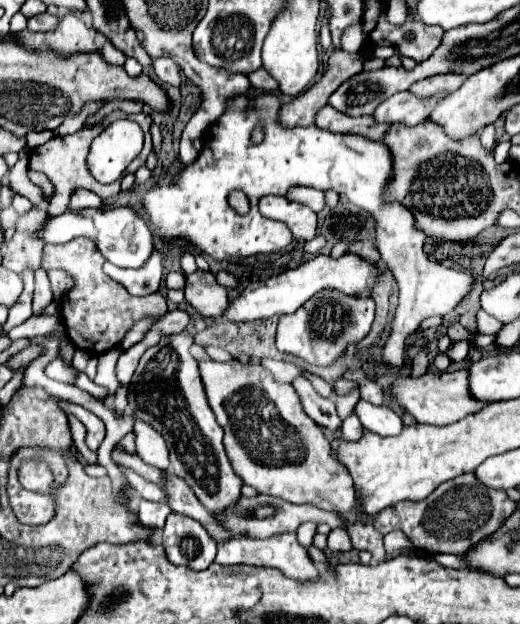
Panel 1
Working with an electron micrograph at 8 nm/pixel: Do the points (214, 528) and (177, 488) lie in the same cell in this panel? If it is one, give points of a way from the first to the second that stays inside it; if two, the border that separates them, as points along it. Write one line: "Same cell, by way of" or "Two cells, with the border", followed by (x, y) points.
Same cell, by way of (195, 506)

